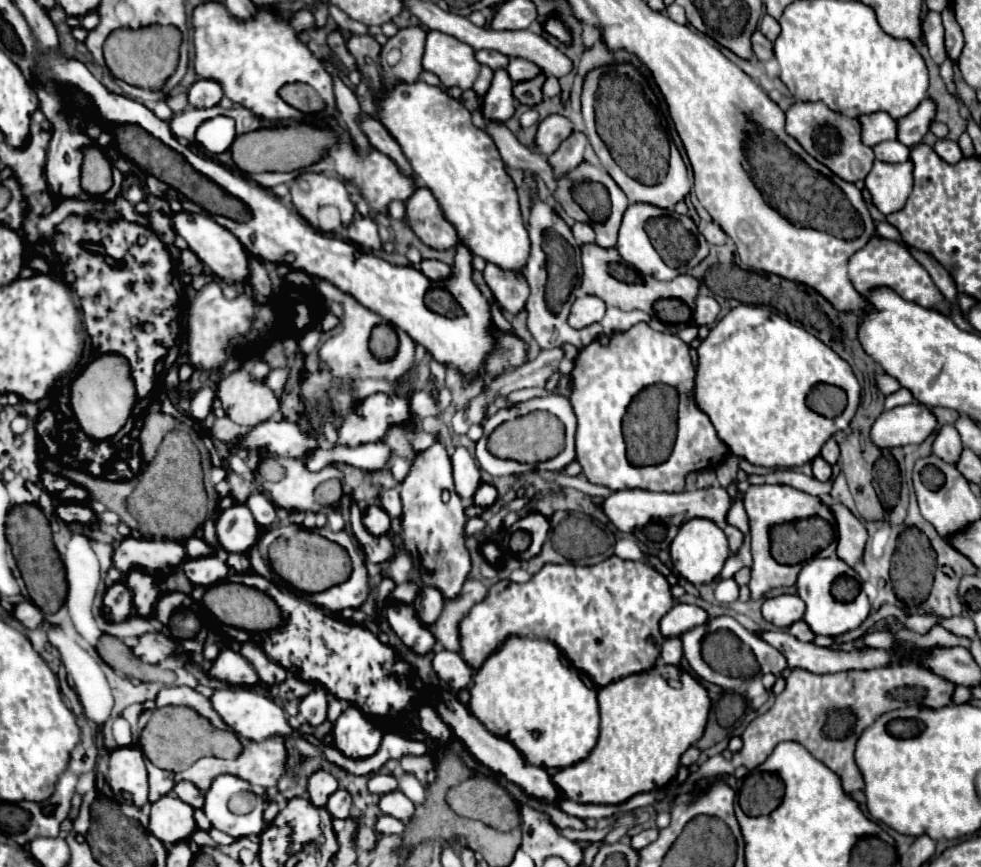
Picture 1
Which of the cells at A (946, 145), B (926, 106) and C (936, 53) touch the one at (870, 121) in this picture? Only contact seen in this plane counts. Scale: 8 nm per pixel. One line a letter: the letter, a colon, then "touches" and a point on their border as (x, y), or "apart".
A: apart
B: touches (897, 130)
C: apart

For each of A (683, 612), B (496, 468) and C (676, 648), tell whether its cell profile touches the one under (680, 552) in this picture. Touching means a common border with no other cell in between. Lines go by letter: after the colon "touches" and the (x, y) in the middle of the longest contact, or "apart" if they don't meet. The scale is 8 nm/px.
A: apart
B: apart
C: apart

